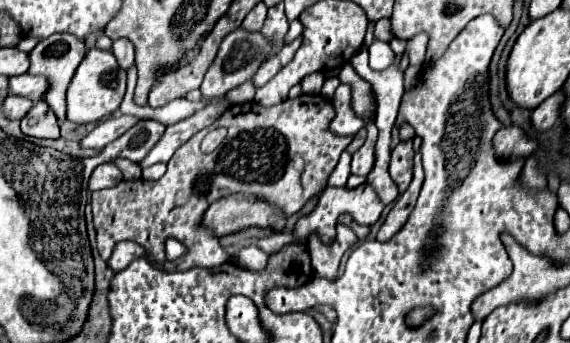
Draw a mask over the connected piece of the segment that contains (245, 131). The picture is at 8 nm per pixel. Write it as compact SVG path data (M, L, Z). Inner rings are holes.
M302 94L296 100L284 100L270 108L254 102L228 108L214 122L214 126L230 124L228 136L212 154L200 150L200 142L210 130L206 128L196 132L174 152L168 170L160 180L122 180L114 188L92 192L92 214L100 256L108 260L114 244L120 240L134 240L146 250L148 262L164 272L182 272L192 266L220 266L230 260L230 256L218 244L216 234L202 224L208 206L224 196L244 192L286 214L298 212L310 196L320 194L328 186L326 180L330 172L352 140L338 138L328 130L332 118L332 102L320 94ZM168 236L184 242L190 248L188 254L168 262L164 254L164 240Z

